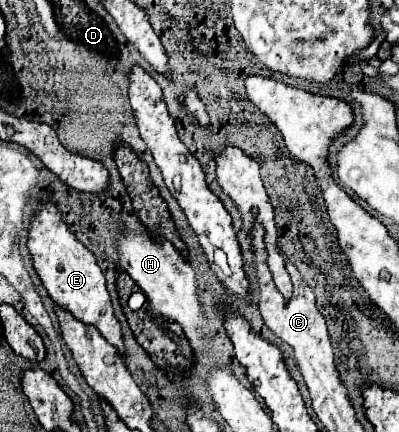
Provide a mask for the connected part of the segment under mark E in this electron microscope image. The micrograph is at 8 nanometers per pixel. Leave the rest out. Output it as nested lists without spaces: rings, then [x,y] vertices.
[[[42,202],[30,220],[28,228],[28,252],[32,256],[32,264],[36,274],[40,276],[44,288],[48,290],[50,298],[74,314],[74,318],[96,326],[96,330],[110,342],[116,344],[122,352],[122,330],[118,326],[118,320],[112,312],[110,296],[106,290],[104,274],[100,272],[96,258],[82,242],[76,240],[76,236],[70,232],[68,224],[64,222],[60,210],[56,204]]]

